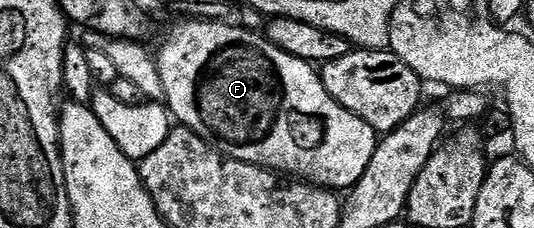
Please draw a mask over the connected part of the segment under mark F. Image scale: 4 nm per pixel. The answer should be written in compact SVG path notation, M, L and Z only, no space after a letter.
M180 19L177 25L168 33L168 38L160 45L160 54L155 54L156 70L162 75L162 87L164 88L164 101L166 108L179 124L194 131L207 145L215 145L219 153L225 157L233 157L236 161L261 165L263 169L271 169L281 175L287 175L292 179L299 179L310 185L318 185L333 191L351 190L353 185L362 179L366 167L370 167L370 159L376 150L378 134L370 128L361 117L346 111L326 91L319 72L309 62L302 59L294 59L294 55L286 55L274 43L270 43L263 32L243 29L242 27L230 27L223 25L221 21L201 21L199 19Z

